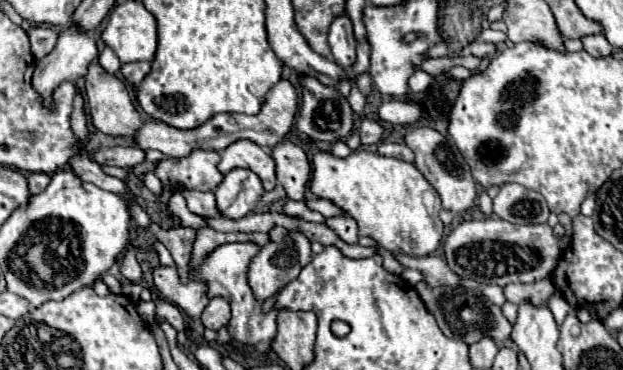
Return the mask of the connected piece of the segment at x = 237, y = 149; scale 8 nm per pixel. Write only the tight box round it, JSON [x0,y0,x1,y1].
[217,140,275,190]

